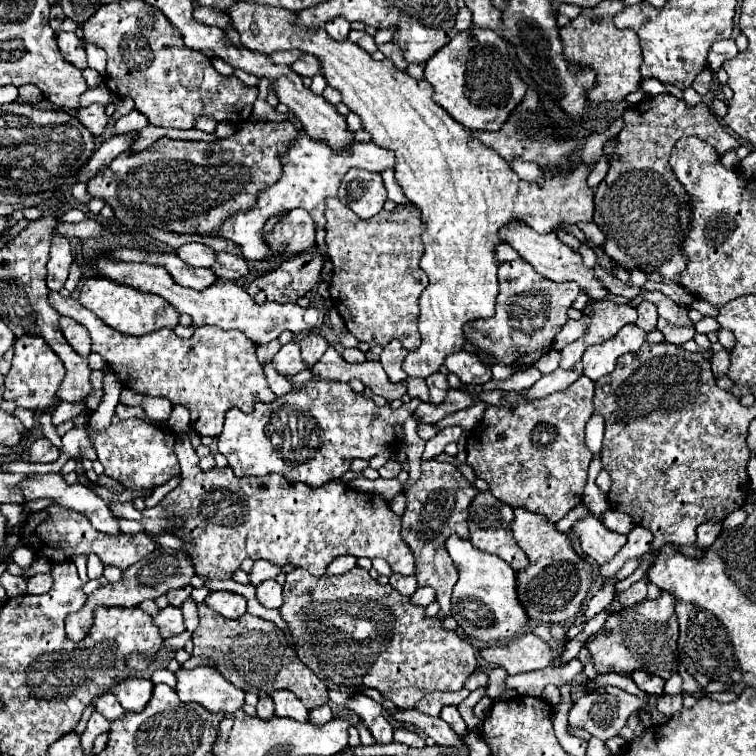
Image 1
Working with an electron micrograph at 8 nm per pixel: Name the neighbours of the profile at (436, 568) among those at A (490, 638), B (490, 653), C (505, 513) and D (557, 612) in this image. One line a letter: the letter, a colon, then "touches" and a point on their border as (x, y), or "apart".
A: touches (455, 567)
B: apart
C: touches (468, 514)
D: apart

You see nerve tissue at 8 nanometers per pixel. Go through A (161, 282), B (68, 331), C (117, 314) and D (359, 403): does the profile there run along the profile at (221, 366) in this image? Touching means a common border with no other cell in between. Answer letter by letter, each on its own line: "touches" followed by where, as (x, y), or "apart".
A: touches (229, 329)
B: touches (83, 326)
C: touches (115, 328)
D: touches (228, 410)

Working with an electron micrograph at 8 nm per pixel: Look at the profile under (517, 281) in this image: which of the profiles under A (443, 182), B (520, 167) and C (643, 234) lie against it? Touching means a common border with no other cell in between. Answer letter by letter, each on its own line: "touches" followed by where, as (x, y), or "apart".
A: touches (494, 306)
B: apart
C: apart

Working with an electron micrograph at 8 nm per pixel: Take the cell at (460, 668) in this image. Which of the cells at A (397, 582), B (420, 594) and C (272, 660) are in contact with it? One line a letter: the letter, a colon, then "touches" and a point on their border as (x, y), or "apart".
A: touches (397, 591)
B: touches (415, 604)
C: touches (310, 670)

